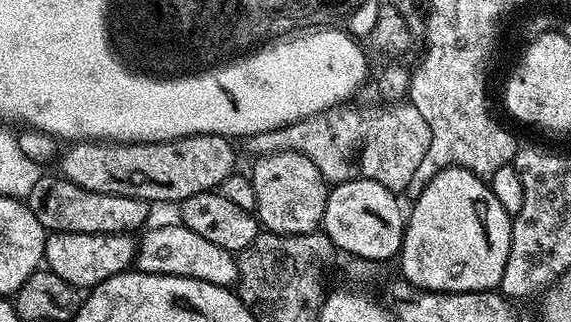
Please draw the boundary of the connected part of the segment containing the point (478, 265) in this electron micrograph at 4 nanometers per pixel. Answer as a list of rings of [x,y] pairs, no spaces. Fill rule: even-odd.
[[[451,165],[443,168],[414,199],[405,223],[399,262],[400,275],[407,283],[429,292],[494,291],[504,276],[512,238],[512,217],[505,210],[490,185],[471,171]]]

